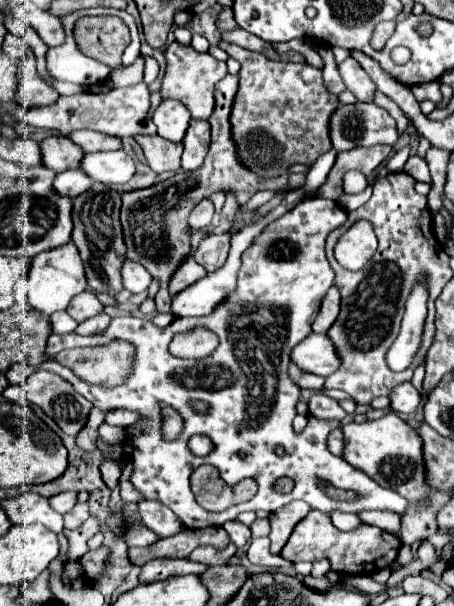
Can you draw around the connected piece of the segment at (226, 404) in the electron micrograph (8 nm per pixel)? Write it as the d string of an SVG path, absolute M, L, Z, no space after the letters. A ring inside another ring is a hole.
M311 197L311 199L297 203L291 211L287 211L285 215L275 219L271 225L267 225L255 237L251 247L245 249L245 253L241 255L243 265L241 265L239 275L237 275L237 287L227 295L227 301L223 301L223 305L217 305L215 313L209 313L207 317L177 317L167 327L159 329L147 319L121 315L121 317L113 317L109 327L101 333L95 333L95 335L83 337L77 333L65 333L65 335L51 335L47 339L47 349L45 349L47 359L33 369L45 369L45 371L57 373L65 381L69 381L77 393L81 393L87 401L91 401L95 407L103 409L105 413L117 411L117 409L127 409L127 411L133 411L139 415L139 421L135 423L135 429L137 429L135 439L127 439L121 443L123 455L127 459L131 459L131 463L133 463L133 471L131 471L129 481L145 499L155 499L155 501L161 501L163 505L167 505L183 521L183 525L187 529L219 527L225 521L235 519L241 511L263 509L267 513L273 513L275 509L279 509L279 507L283 507L295 499L301 499L301 501L309 503L311 509L317 509L317 511L327 513L327 515L331 515L333 511L359 513L363 510L385 510L403 516L407 511L408 501L405 497L399 497L399 493L381 487L371 477L367 477L363 471L353 469L341 457L335 457L329 453L327 435L337 427L337 421L321 421L321 419L313 417L309 421L309 427L305 427L304 431L296 433L293 429L293 417L295 417L295 403L299 397L299 387L295 387L295 383L291 383L291 379L287 375L287 367L291 361L289 355L291 355L291 349L311 333L311 323L319 313L319 303L321 303L323 295L327 293L327 289L333 285L333 271L325 259L325 237L329 235L329 231L339 227L345 219L347 219L347 213L337 201L323 199L323 197ZM197 325L205 325L207 329L211 329L219 337L219 347L209 357L197 359L197 361L173 357L167 351L171 337L177 331L189 331ZM113 339L125 339L137 347L133 373L127 379L127 383L121 387L103 389L99 385L87 385L87 383L79 381L67 367L61 367L55 361L55 353L59 353L59 349L71 349L75 345L103 345L103 343L109 343ZM197 401L207 403L205 413L197 413L193 409L191 403L197 403ZM157 403L171 405L185 419L183 435L169 445L159 445L159 405ZM193 435L207 435L215 443L215 449L207 457L193 455L189 449L189 439ZM203 463L215 465L221 471L223 481L229 481L229 483L241 481L245 477L253 477L259 485L257 495L251 501L241 503L241 505L227 509L227 511L221 511L221 513L205 511L197 503L197 499L191 491L191 481L189 481L195 467L199 467ZM279 477L291 477L295 481L295 487L289 495L281 495L273 489L273 483ZM317 477L329 481L333 487L351 489L351 491L359 493L361 499L357 503L333 501L323 491L319 491L319 487L315 483Z

